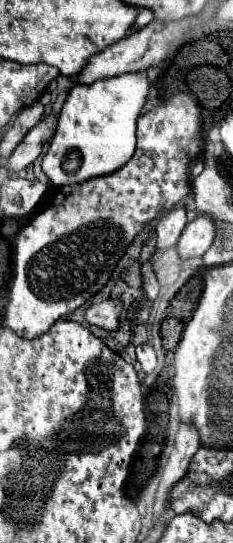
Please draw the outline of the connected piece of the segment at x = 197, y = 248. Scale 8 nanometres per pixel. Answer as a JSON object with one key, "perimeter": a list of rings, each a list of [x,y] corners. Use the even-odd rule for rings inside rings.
{"perimeter":[[[199,215],[183,229],[177,243],[177,253],[181,259],[203,257],[205,251],[211,247],[213,239],[215,239],[215,221],[209,215]]]}

